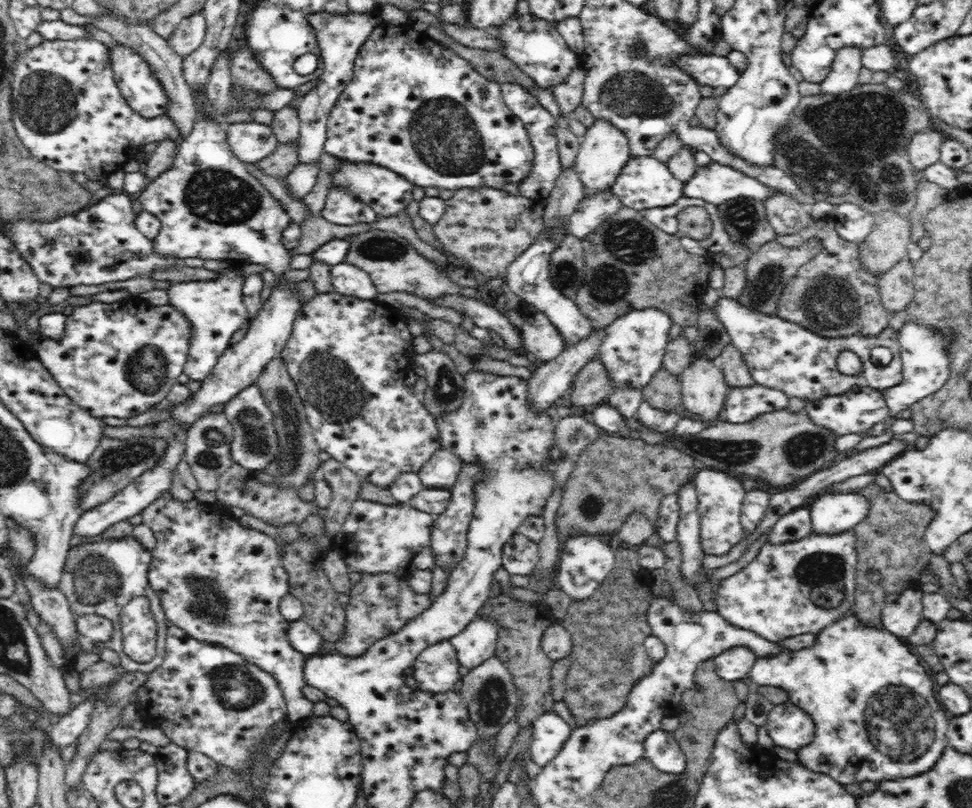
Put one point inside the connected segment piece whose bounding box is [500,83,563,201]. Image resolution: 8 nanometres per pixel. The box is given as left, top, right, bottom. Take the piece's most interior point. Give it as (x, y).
(541, 125)

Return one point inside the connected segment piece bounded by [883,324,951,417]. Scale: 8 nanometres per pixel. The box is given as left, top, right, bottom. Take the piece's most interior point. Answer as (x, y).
(924, 358)

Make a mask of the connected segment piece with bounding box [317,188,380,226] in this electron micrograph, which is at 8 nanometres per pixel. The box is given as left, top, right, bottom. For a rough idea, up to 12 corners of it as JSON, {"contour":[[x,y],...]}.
{"contour":[[330,190],[317,213],[332,222],[372,224],[377,212],[344,190]]}

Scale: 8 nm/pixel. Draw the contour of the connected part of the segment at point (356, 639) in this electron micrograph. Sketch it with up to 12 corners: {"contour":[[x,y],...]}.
{"contour":[[360,574],[337,654],[364,655],[431,608],[408,575]]}

